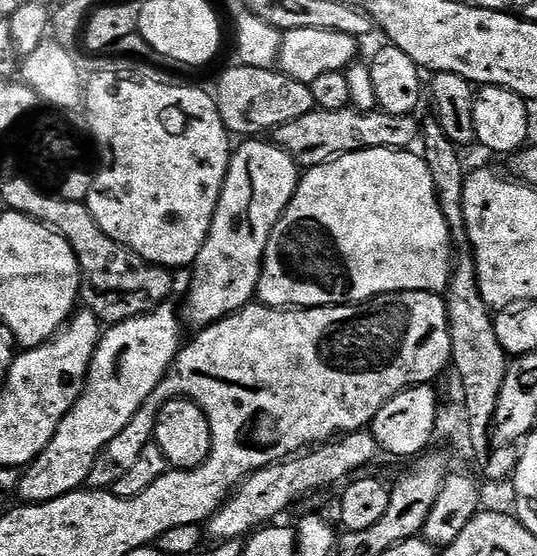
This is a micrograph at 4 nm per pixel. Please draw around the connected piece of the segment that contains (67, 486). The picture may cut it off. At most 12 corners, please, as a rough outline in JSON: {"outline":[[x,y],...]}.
{"outline":[[171,306],[99,337],[81,398],[22,469],[44,504],[93,462],[179,355]]}

